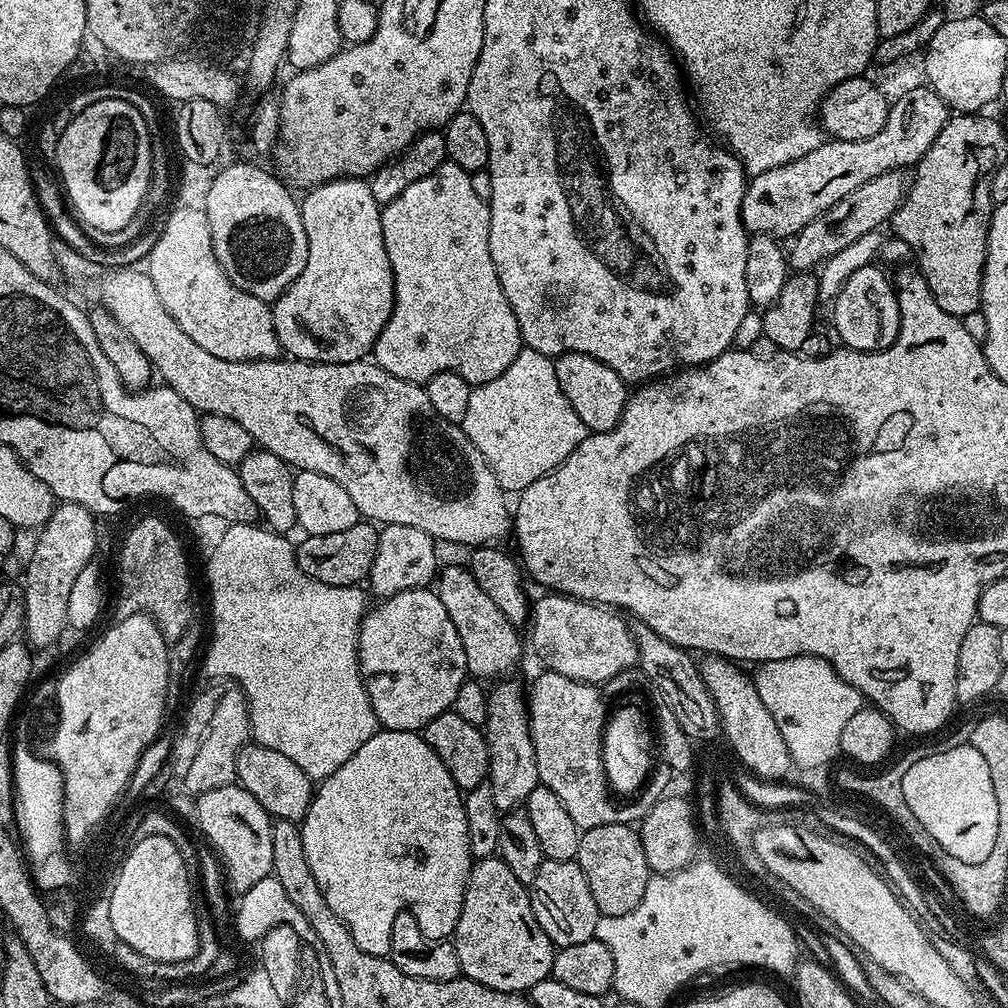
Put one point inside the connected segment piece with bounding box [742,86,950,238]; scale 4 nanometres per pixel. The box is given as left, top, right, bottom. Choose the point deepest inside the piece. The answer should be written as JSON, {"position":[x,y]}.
{"position":[781,202]}

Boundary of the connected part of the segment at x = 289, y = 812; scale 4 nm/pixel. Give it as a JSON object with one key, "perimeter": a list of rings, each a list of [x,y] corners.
{"perimeter":[[[255,742],[245,744],[237,754],[236,780],[246,790],[250,790],[258,802],[262,802],[269,816],[278,820],[303,821],[312,801],[313,780],[296,763],[290,762],[286,754],[278,754],[278,750],[270,750]]]}

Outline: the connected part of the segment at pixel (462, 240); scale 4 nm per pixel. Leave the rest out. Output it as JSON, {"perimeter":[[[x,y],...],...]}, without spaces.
{"perimeter":[[[446,162],[442,166],[438,166],[438,170],[434,170],[434,174],[426,174],[426,178],[414,182],[407,190],[402,190],[402,194],[398,194],[398,198],[383,205],[380,217],[382,218],[382,238],[386,242],[386,254],[390,254],[390,266],[394,274],[394,310],[390,314],[382,334],[378,334],[376,345],[372,347],[370,353],[371,359],[382,370],[386,370],[386,374],[394,374],[394,378],[402,378],[406,382],[421,386],[426,385],[435,375],[443,372],[460,375],[471,386],[485,384],[498,378],[498,374],[502,374],[502,370],[506,370],[506,366],[510,366],[510,362],[514,362],[514,358],[521,350],[522,341],[518,318],[514,318],[514,310],[510,310],[510,302],[506,302],[502,282],[498,282],[494,258],[490,258],[488,202],[478,198],[478,193],[470,187],[470,174],[466,170],[462,170],[462,166]]]}

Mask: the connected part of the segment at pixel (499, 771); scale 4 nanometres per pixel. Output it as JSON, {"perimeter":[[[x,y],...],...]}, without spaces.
{"perimeter":[[[504,678],[495,685],[496,689],[488,692],[488,713],[482,729],[484,740],[488,743],[488,778],[487,784],[490,790],[494,790],[494,806],[502,814],[517,811],[530,798],[530,790],[534,790],[540,782],[538,774],[538,762],[534,754],[534,742],[530,734],[530,722],[528,721],[528,702],[526,699],[525,685],[520,685],[513,678]]]}

